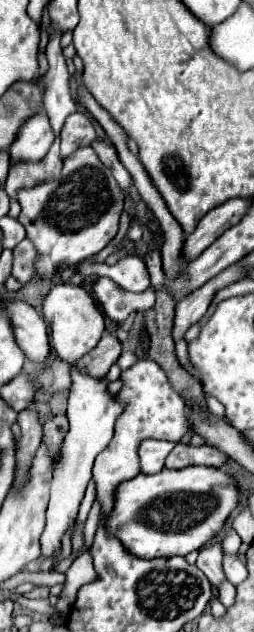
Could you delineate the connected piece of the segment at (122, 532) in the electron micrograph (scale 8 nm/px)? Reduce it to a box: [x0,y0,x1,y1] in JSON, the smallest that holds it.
[106,466,238,560]

